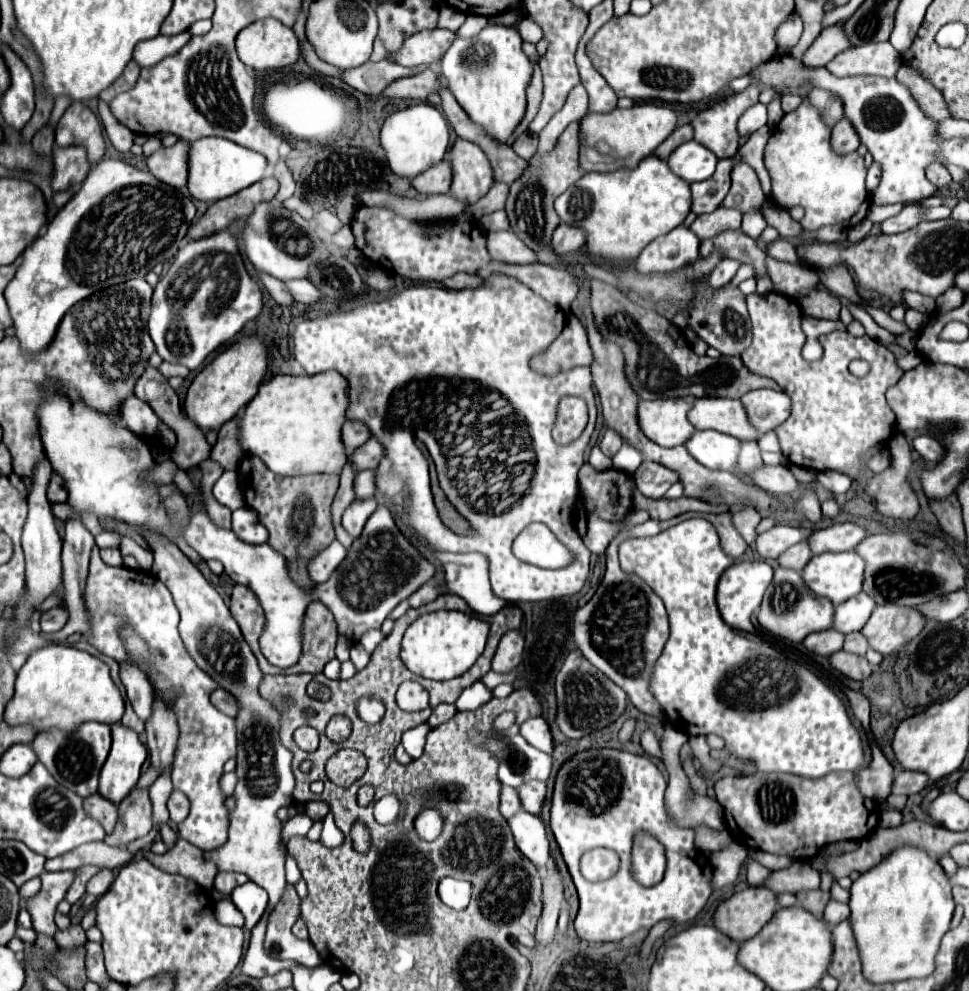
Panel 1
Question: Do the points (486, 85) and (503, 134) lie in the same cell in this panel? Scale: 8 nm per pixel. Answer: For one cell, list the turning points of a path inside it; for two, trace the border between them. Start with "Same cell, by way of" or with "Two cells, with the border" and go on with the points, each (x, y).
Same cell, by way of (495, 110)

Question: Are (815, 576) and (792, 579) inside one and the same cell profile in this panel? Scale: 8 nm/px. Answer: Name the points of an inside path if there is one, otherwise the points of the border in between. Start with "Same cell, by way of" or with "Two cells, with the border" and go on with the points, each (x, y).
Two cells, with the border (802, 571), (804, 580), (806, 581), (808, 588), (810, 588), (810, 590), (812, 590), (814, 594), (831, 600), (832, 604), (834, 604), (835, 607)

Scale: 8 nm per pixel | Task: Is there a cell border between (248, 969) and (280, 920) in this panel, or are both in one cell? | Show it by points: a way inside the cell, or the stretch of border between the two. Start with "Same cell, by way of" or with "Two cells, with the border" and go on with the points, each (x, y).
Two cells, with the border (268, 916), (267, 930), (264, 940), (265, 951), (275, 959), (284, 960)

